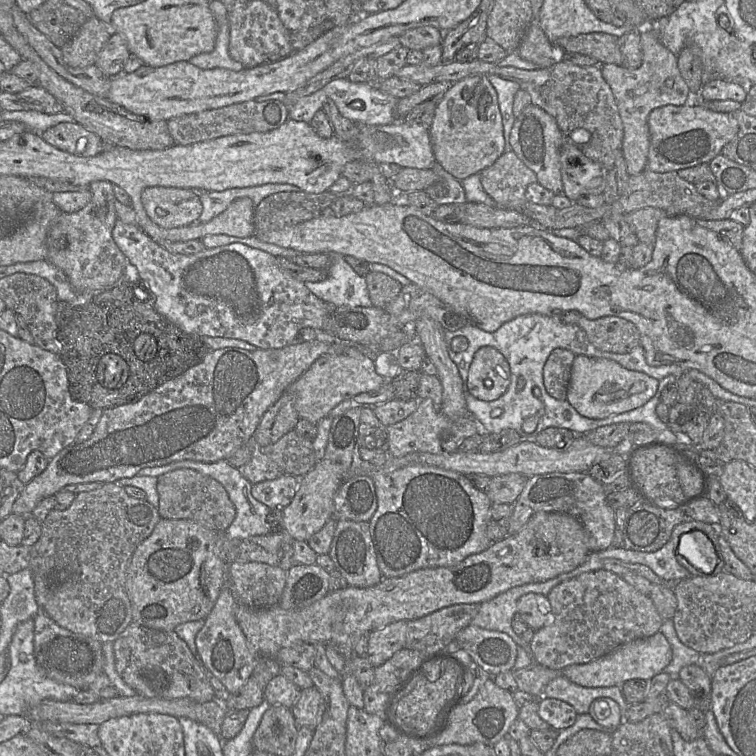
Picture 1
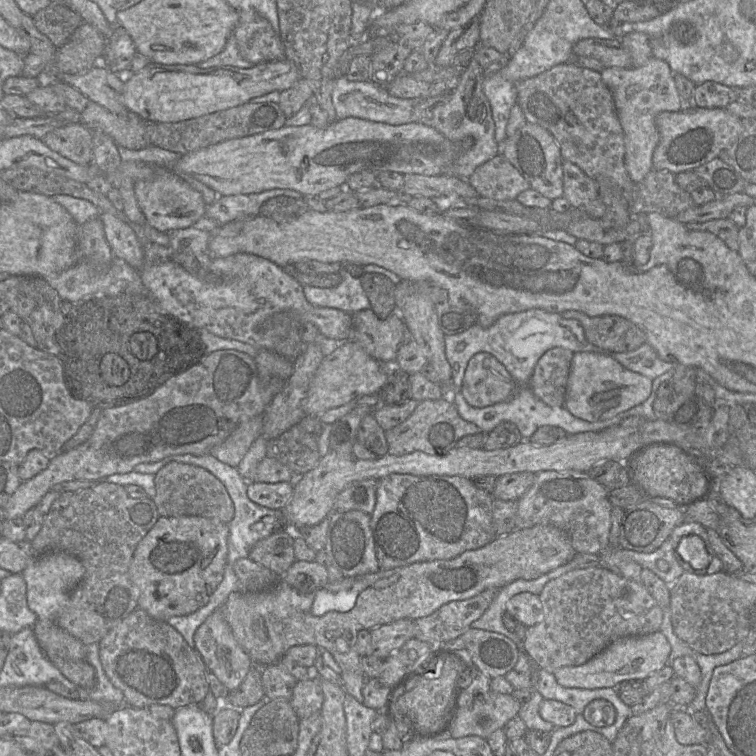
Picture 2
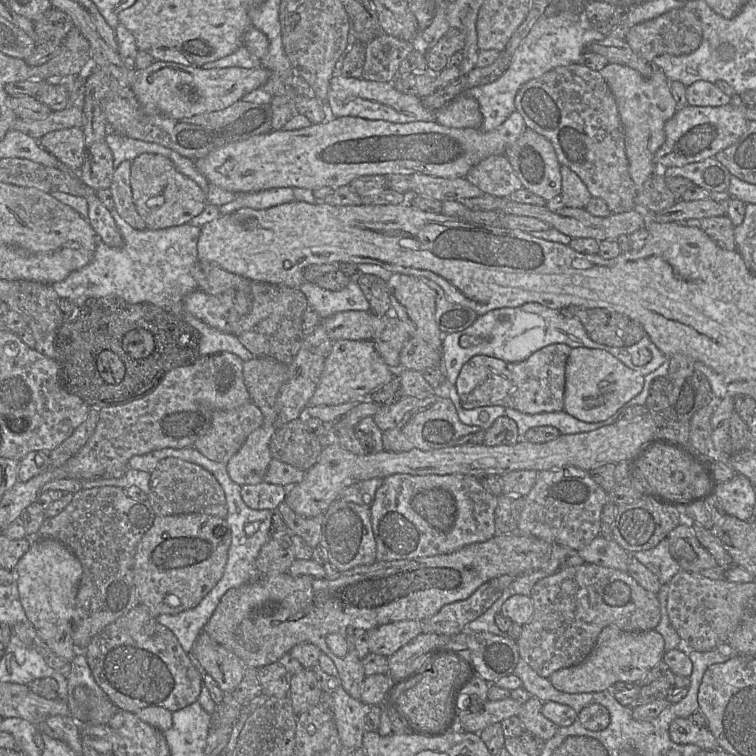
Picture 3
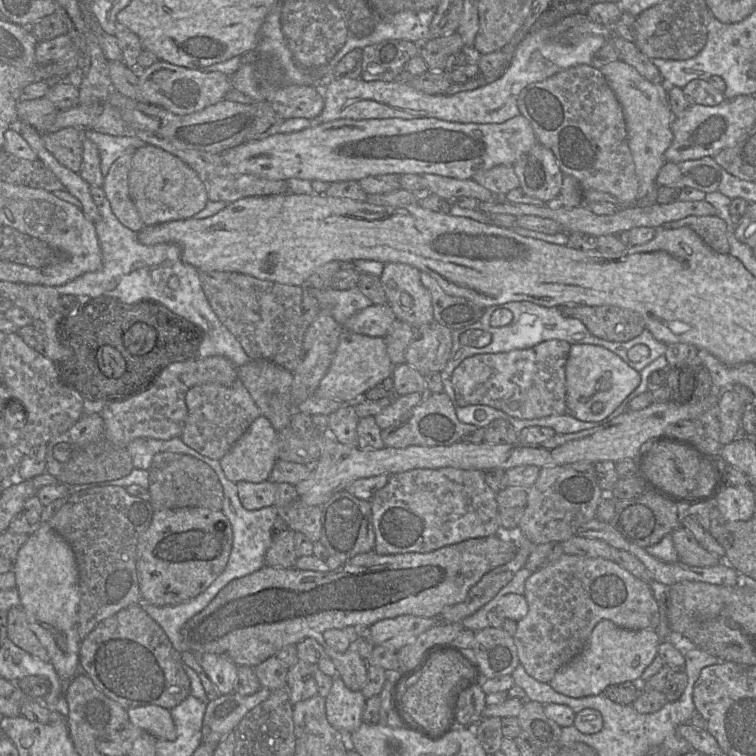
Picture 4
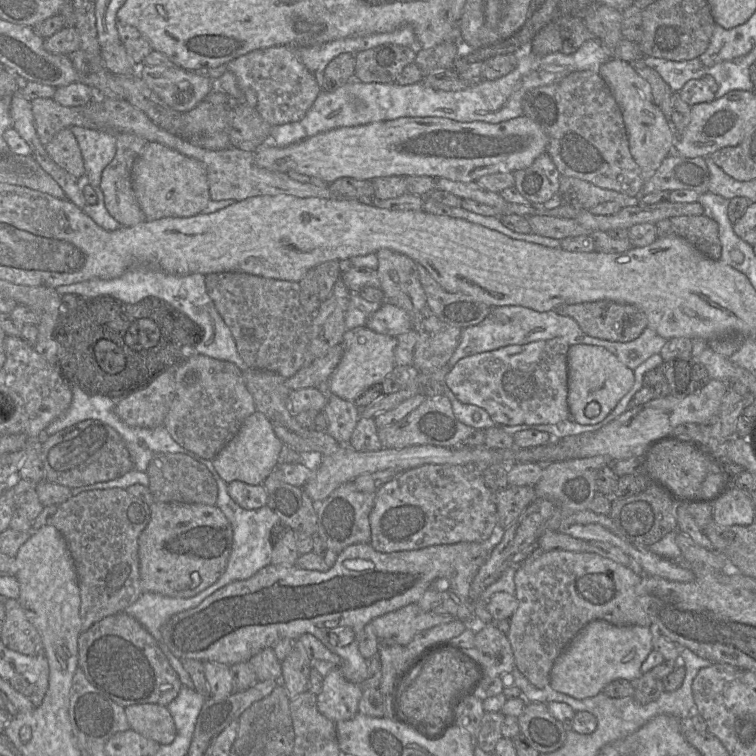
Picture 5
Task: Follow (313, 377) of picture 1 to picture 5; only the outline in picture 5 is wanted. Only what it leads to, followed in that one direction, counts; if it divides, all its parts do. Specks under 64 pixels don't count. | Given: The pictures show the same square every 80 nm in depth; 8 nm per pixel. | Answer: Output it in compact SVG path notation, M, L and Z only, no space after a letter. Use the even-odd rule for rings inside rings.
M365 325L347 329L343 335L343 355L340 363L330 376L324 389L328 394L336 395L344 400L353 402L370 386L382 383L396 366L394 351L397 337L380 334Z

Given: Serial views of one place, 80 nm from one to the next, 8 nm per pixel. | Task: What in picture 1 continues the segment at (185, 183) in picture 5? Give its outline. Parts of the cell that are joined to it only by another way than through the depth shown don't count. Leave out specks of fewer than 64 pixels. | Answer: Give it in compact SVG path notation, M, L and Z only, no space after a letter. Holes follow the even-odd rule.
M147 187L141 193L141 202L149 219L165 229L199 222L203 210L199 196L185 188Z

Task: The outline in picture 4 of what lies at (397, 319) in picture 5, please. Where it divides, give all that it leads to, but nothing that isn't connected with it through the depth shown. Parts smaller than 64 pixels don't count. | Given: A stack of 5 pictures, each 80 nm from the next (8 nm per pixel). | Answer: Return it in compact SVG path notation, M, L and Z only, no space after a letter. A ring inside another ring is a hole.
M373 304L358 311L342 325L344 330L370 337L385 337L396 320L392 308L387 304Z

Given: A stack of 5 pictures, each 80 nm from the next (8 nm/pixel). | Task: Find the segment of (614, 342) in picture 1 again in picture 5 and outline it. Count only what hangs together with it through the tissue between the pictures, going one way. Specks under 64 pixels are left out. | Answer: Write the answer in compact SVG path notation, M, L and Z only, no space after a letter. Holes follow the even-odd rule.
M609 300L564 305L556 308L556 312L574 319L588 336L611 342L625 343L635 340L648 327L647 316L639 307Z

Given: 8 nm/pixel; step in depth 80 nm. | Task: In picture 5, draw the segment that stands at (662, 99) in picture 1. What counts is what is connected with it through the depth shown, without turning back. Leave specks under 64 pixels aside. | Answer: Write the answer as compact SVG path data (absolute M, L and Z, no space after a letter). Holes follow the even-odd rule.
M611 58L601 65L599 74L610 88L622 111L630 152L641 169L643 179L648 181L662 161L673 153L677 134L671 122L655 104L650 84L637 73L632 64Z

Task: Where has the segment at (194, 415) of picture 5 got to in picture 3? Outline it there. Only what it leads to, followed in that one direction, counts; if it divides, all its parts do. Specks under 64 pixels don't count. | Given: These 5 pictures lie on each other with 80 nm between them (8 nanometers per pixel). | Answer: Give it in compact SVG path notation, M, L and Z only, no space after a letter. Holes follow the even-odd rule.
M253 401L232 410L213 413L208 432L194 443L193 447L208 459L226 464L241 448L247 437L264 423L264 415Z

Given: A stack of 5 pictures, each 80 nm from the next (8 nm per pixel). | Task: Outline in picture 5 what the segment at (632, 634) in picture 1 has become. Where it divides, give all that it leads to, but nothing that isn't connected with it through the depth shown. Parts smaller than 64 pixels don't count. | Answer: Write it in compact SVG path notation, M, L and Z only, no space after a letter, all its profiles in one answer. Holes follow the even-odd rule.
M564 550L534 552L518 566L514 582L518 608L509 618L507 638L513 650L515 667L539 689L550 685L550 672L554 661L589 622L603 619L618 626L652 625L651 619L637 600L636 588L641 582L641 574L596 553Z

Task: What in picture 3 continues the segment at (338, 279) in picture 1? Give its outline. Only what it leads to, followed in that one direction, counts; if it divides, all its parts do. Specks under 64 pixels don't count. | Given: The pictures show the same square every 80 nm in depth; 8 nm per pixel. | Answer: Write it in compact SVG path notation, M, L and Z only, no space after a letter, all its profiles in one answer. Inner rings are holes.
M356 279L340 291L321 288L314 283L304 282L299 289L306 296L308 306L315 310L321 319L343 311L369 311L370 303Z

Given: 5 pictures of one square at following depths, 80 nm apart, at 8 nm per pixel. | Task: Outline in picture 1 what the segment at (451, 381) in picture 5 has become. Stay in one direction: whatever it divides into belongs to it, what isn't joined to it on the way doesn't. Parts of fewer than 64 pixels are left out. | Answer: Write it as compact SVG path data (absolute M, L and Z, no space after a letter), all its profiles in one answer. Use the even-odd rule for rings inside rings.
M492 346L476 351L467 378L467 391L472 396L483 401L496 400L506 392L510 381L510 366L501 352ZM554 349L543 368L543 382L548 394L557 400L566 400L570 372L575 355L566 349Z

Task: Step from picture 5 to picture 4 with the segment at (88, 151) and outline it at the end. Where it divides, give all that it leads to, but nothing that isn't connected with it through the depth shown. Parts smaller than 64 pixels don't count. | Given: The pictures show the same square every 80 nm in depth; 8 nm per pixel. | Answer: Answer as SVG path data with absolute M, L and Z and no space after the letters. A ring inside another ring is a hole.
M85 129L82 134L97 146L100 156L100 168L104 177L113 162L127 150L136 150L147 144L137 137L115 136L92 129Z

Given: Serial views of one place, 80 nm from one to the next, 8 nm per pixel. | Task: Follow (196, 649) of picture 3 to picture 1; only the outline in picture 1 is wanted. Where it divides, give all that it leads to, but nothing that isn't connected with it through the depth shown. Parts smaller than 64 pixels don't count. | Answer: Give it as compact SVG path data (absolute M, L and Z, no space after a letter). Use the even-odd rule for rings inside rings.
M225 586L195 638L197 651L204 664L231 694L238 691L252 676L257 659L257 654L236 621L235 613L238 604L231 587Z

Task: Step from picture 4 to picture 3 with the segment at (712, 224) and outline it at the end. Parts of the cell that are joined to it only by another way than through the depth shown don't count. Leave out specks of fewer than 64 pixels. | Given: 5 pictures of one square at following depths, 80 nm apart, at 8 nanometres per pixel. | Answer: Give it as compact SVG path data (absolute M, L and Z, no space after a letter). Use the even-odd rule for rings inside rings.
M727 215L687 219L676 223L686 227L696 227L701 229L724 250L734 251L737 249L734 235L735 226Z

